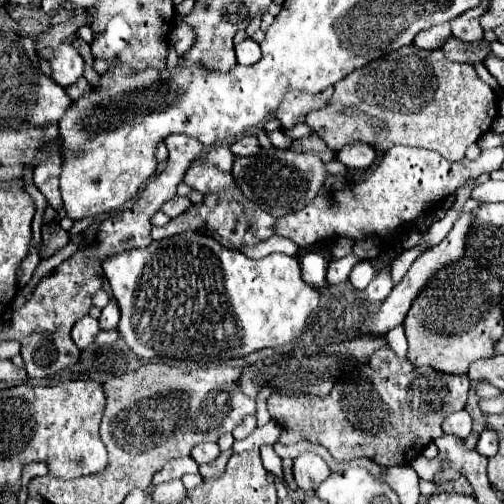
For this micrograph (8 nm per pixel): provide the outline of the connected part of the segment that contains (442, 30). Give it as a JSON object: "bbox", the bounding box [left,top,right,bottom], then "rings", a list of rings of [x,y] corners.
{"bbox":[415,23,451,49],"rings":[[[443,23],[443,25],[435,25],[431,29],[425,29],[421,33],[417,33],[415,37],[415,45],[419,49],[439,49],[445,45],[445,41],[451,37],[451,27],[449,23]]]}

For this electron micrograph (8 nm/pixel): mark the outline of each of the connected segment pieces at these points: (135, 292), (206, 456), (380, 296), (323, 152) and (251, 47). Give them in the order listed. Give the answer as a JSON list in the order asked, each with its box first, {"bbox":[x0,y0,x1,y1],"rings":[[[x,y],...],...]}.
[{"bbox":[103,231,319,361],"rings":[[[185,231],[153,241],[147,247],[123,251],[103,261],[103,273],[119,303],[119,333],[139,357],[175,357],[185,361],[225,361],[265,347],[279,347],[303,333],[305,321],[319,303],[319,293],[301,279],[297,257],[271,253],[265,259],[249,259],[227,249],[209,235]]]},{"bbox":[191,443,219,463],"rings":[[[203,443],[203,445],[195,445],[195,449],[191,449],[191,457],[197,463],[211,463],[219,457],[219,447],[217,443]]]},{"bbox":[365,269,393,303],"rings":[[[383,269],[365,289],[365,299],[369,303],[381,303],[385,301],[385,297],[391,293],[393,283],[391,283],[391,273],[389,269]]]},{"bbox":[291,133,335,161],"rings":[[[313,133],[313,135],[309,135],[307,139],[301,139],[301,141],[295,141],[293,145],[291,145],[291,149],[293,151],[313,151],[313,153],[317,153],[323,161],[335,161],[335,151],[333,149],[329,149],[327,145],[325,145],[325,141],[317,135],[317,133]]]},{"bbox":[235,39,261,65],"rings":[[[245,39],[235,45],[235,55],[237,55],[237,63],[253,65],[261,59],[261,49],[253,39]]]}]

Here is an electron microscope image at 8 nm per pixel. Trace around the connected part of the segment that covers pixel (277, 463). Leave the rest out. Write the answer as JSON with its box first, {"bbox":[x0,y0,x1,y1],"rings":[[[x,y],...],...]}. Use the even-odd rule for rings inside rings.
{"bbox":[261,445,281,469],"rings":[[[263,445],[261,447],[261,461],[263,461],[263,467],[265,469],[281,469],[281,459],[273,451],[271,445]]]}

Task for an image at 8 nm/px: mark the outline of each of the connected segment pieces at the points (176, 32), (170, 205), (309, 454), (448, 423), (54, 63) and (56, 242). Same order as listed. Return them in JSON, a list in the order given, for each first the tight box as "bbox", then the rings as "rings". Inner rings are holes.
[{"bbox":[169,23,195,57],"rings":[[[177,23],[173,27],[173,31],[169,33],[169,43],[177,49],[179,57],[185,55],[191,49],[193,41],[195,41],[195,33],[193,33],[193,29],[187,23]]]},{"bbox":[163,197,193,219],"rings":[[[173,197],[171,201],[167,201],[167,205],[163,205],[163,213],[167,213],[171,219],[179,217],[183,211],[187,211],[193,203],[189,201],[189,197]]]},{"bbox":[293,451,331,493],"rings":[[[305,451],[293,459],[293,477],[295,483],[305,491],[311,493],[319,487],[321,481],[325,481],[331,475],[327,463],[315,453],[315,451]]]},{"bbox":[443,409,471,439],"rings":[[[465,409],[451,413],[443,421],[443,433],[455,435],[459,439],[467,439],[471,435],[471,417],[469,417],[469,413]]]},{"bbox":[49,41,85,87],"rings":[[[63,41],[55,49],[53,57],[49,57],[49,65],[51,65],[51,79],[57,81],[57,85],[61,87],[69,87],[81,77],[85,63],[73,45],[69,41]]]},{"bbox":[43,223,69,257],"rings":[[[47,223],[47,225],[43,225],[43,245],[47,247],[43,257],[51,257],[59,249],[63,249],[67,245],[67,241],[69,241],[69,233],[63,231],[59,227],[59,223]]]}]

